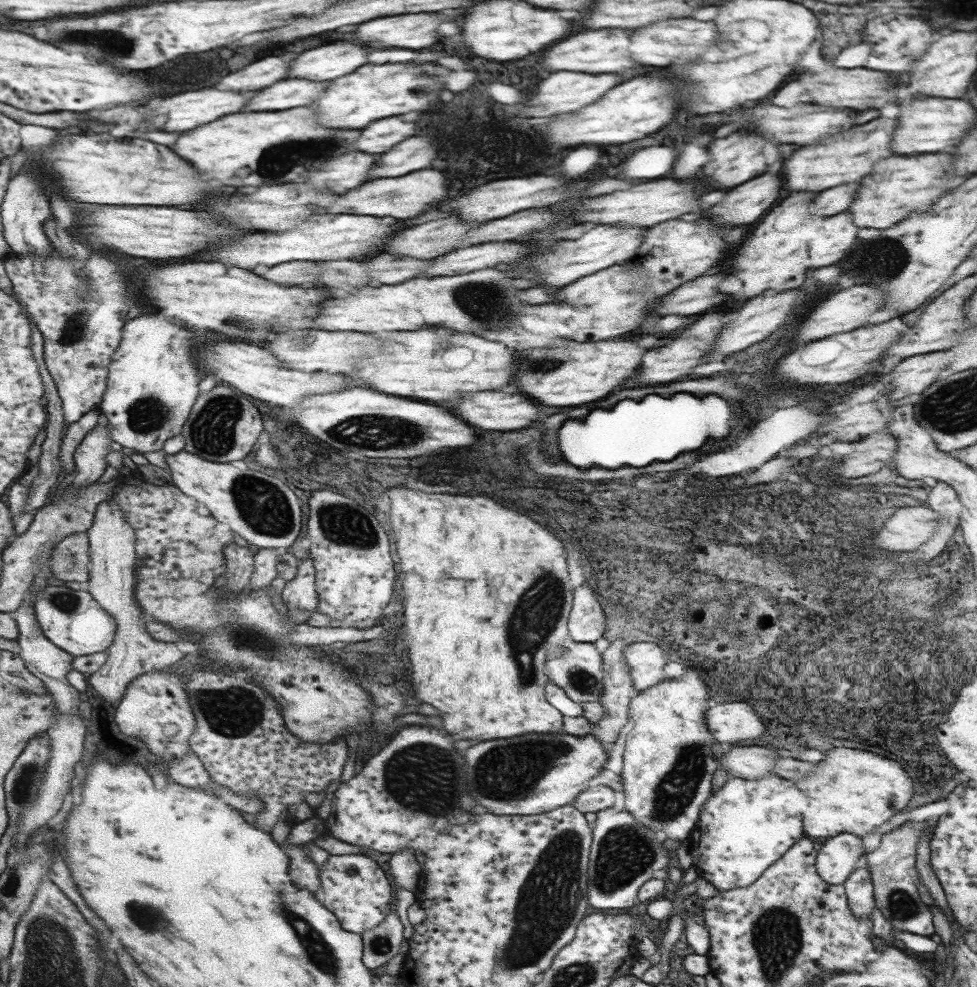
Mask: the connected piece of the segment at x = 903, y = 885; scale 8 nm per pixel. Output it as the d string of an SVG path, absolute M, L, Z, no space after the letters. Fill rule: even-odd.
M926 821L904 822L880 838L880 846L866 855L868 877L872 882L872 894L876 907L884 918L898 931L911 932L922 936L932 936L935 928L932 913L920 899L917 884L922 883L916 870L916 841L922 835L924 827L930 827Z

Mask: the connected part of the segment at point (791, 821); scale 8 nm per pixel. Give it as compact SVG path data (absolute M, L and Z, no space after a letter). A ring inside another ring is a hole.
M777 775L766 776L760 780L730 778L722 788L714 790L710 798L702 804L696 828L688 836L688 852L698 876L710 882L719 891L749 887L757 882L770 866L774 866L789 851L788 848L793 847L792 844L806 836L802 807L804 805L805 797L801 789L791 780Z

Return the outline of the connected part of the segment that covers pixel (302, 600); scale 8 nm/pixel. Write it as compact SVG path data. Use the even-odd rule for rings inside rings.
M308 558L301 563L298 577L287 583L282 598L290 609L317 610L318 568L316 568L314 558Z

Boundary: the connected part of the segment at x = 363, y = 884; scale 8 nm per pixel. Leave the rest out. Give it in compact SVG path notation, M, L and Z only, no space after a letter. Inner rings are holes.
M361 853L332 856L328 864L322 868L322 896L318 896L322 903L337 913L344 928L350 932L362 934L370 927L378 925L384 917L395 909L395 891L390 885L384 870L377 861Z

